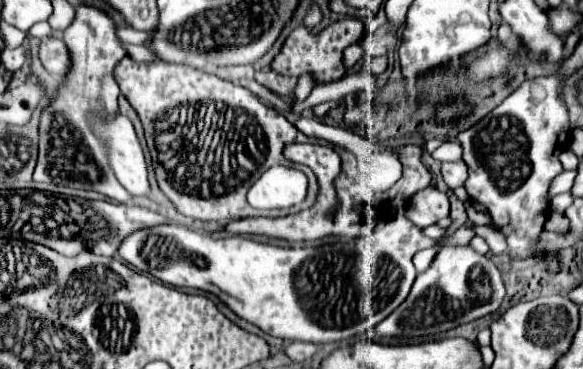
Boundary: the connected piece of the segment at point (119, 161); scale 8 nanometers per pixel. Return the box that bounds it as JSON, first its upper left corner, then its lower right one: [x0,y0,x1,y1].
[94,116,148,196]

